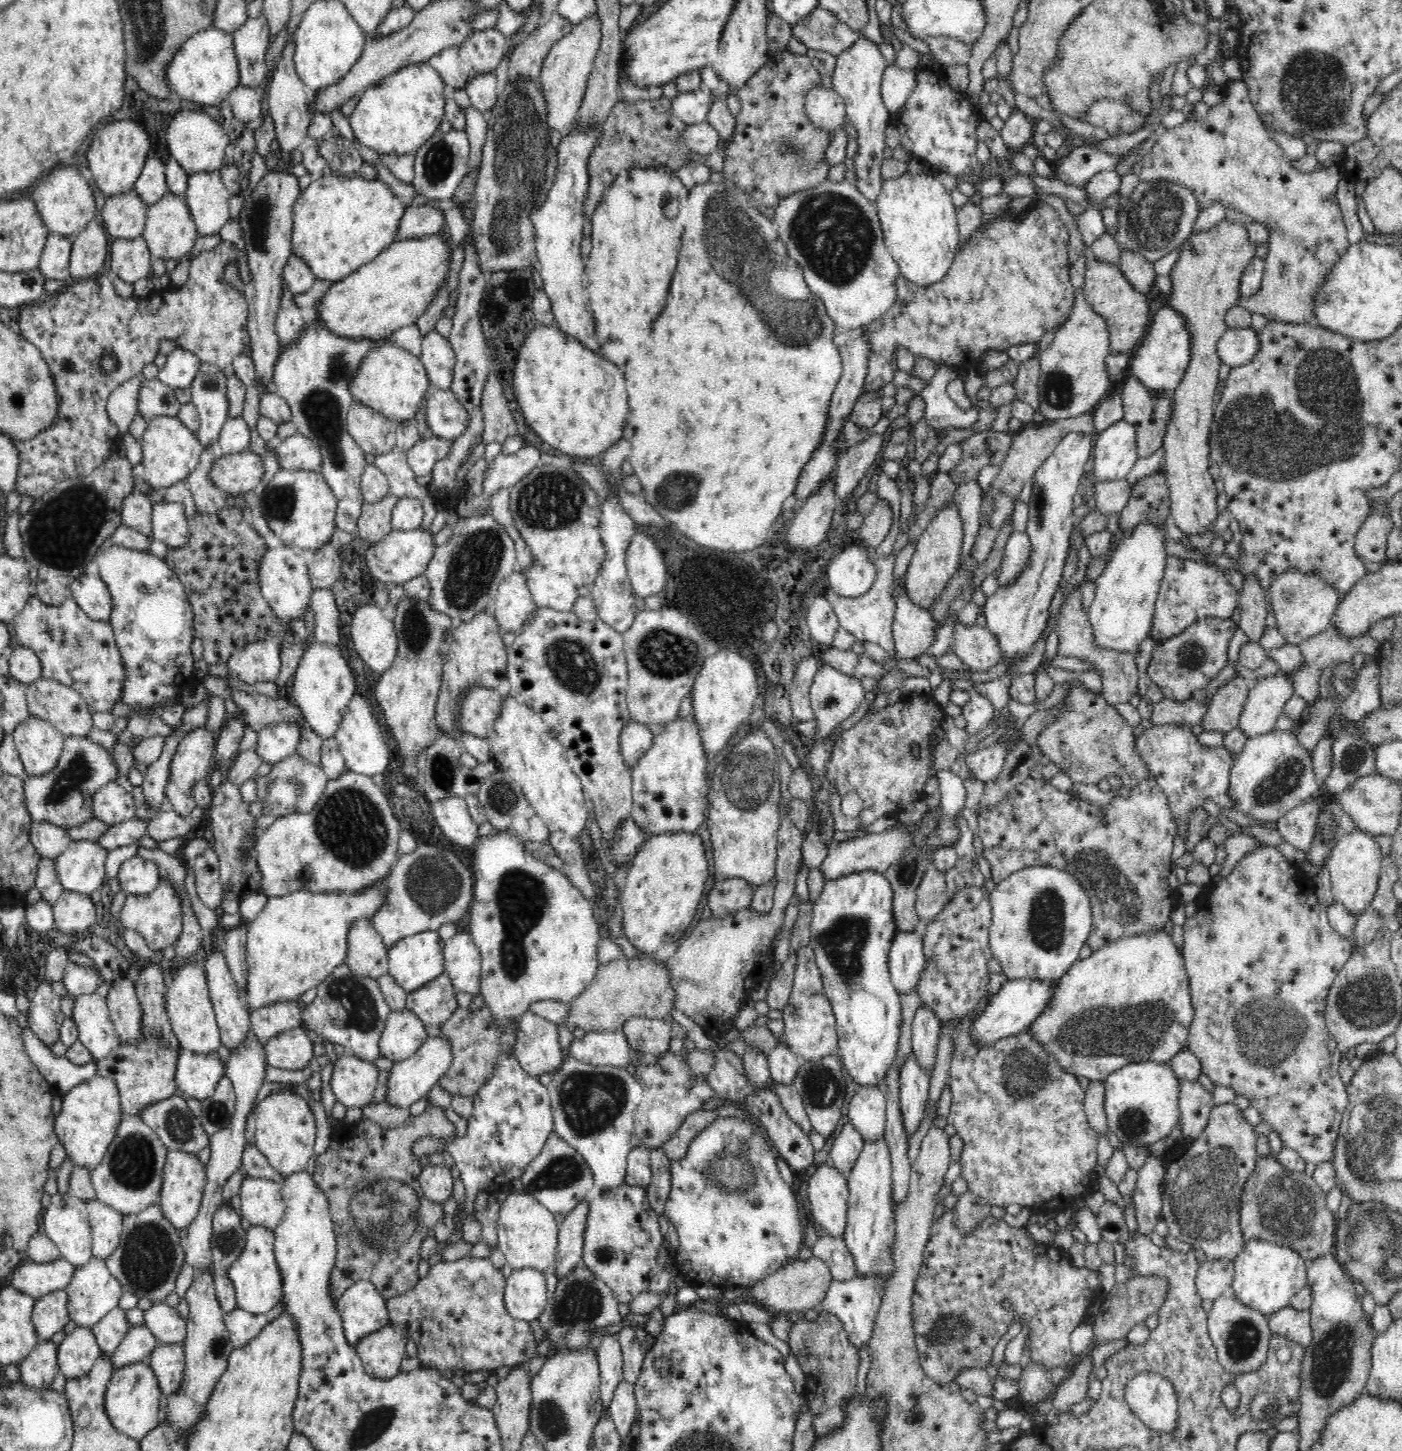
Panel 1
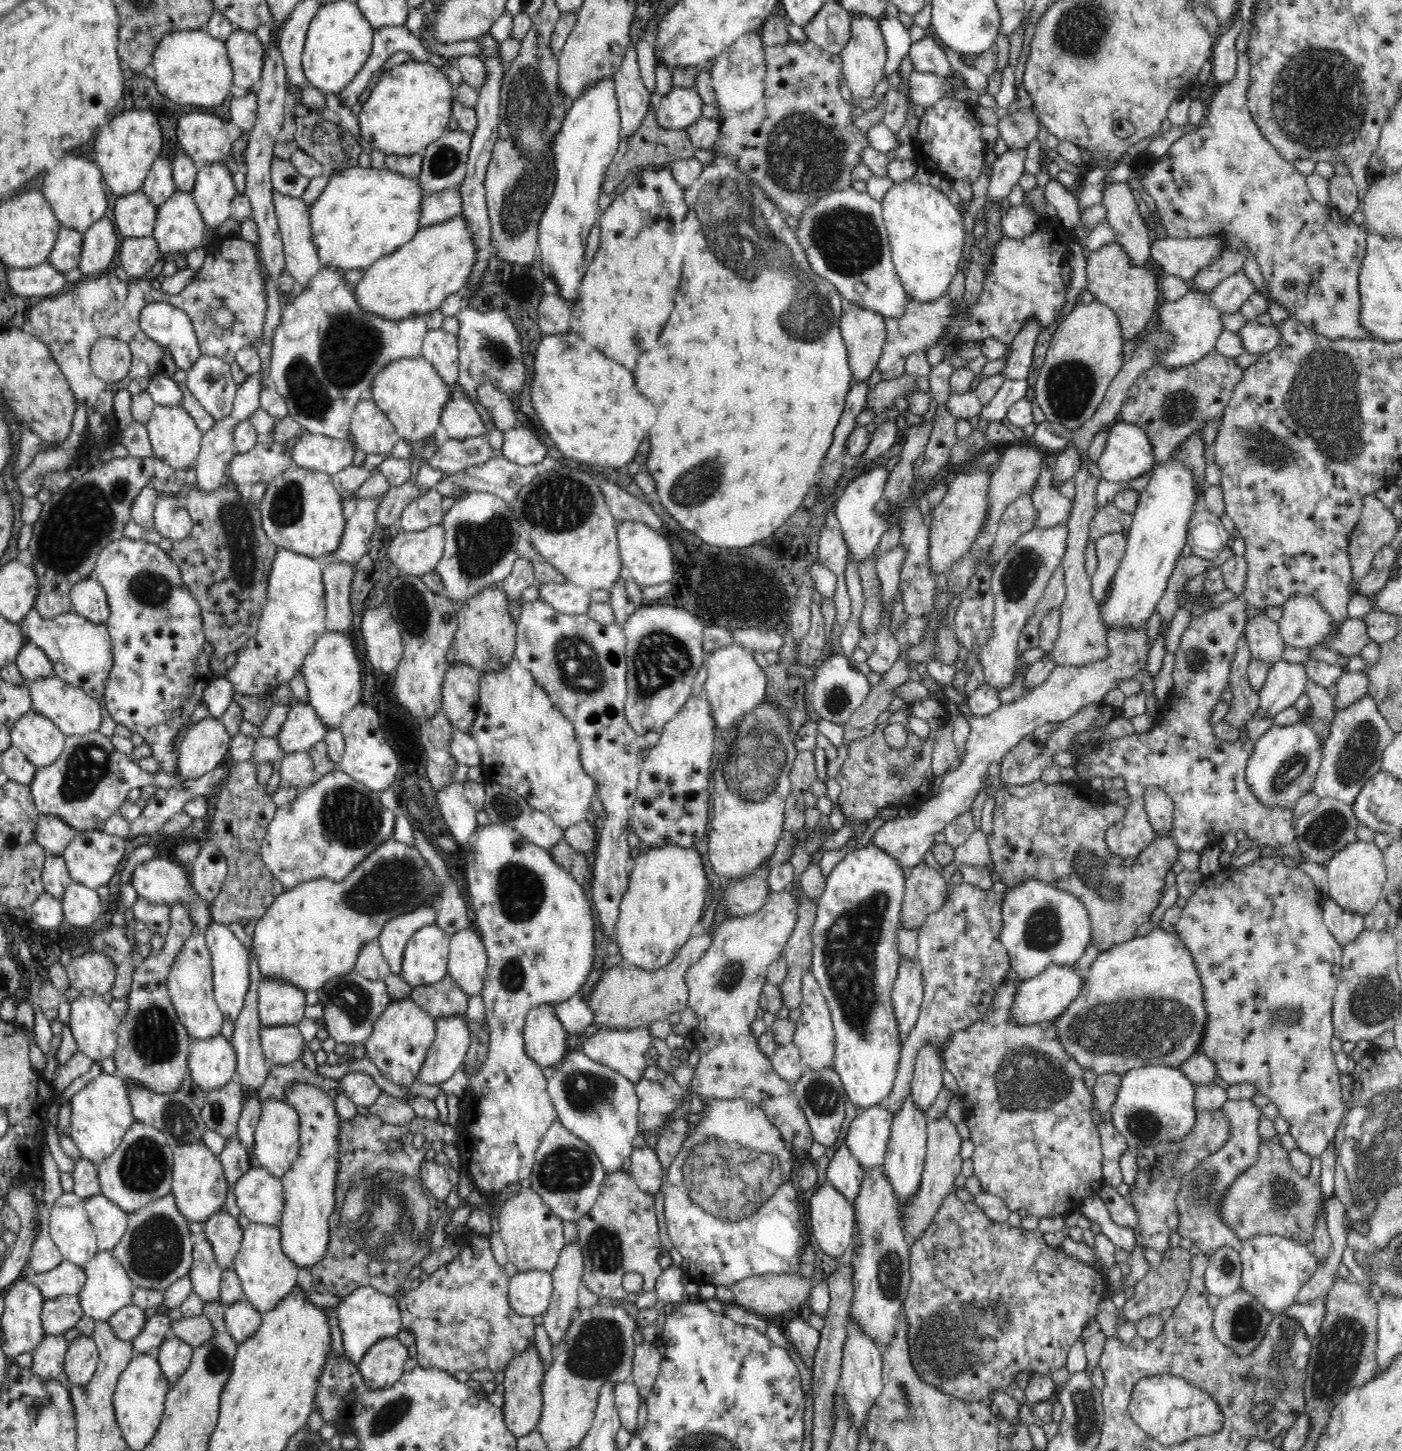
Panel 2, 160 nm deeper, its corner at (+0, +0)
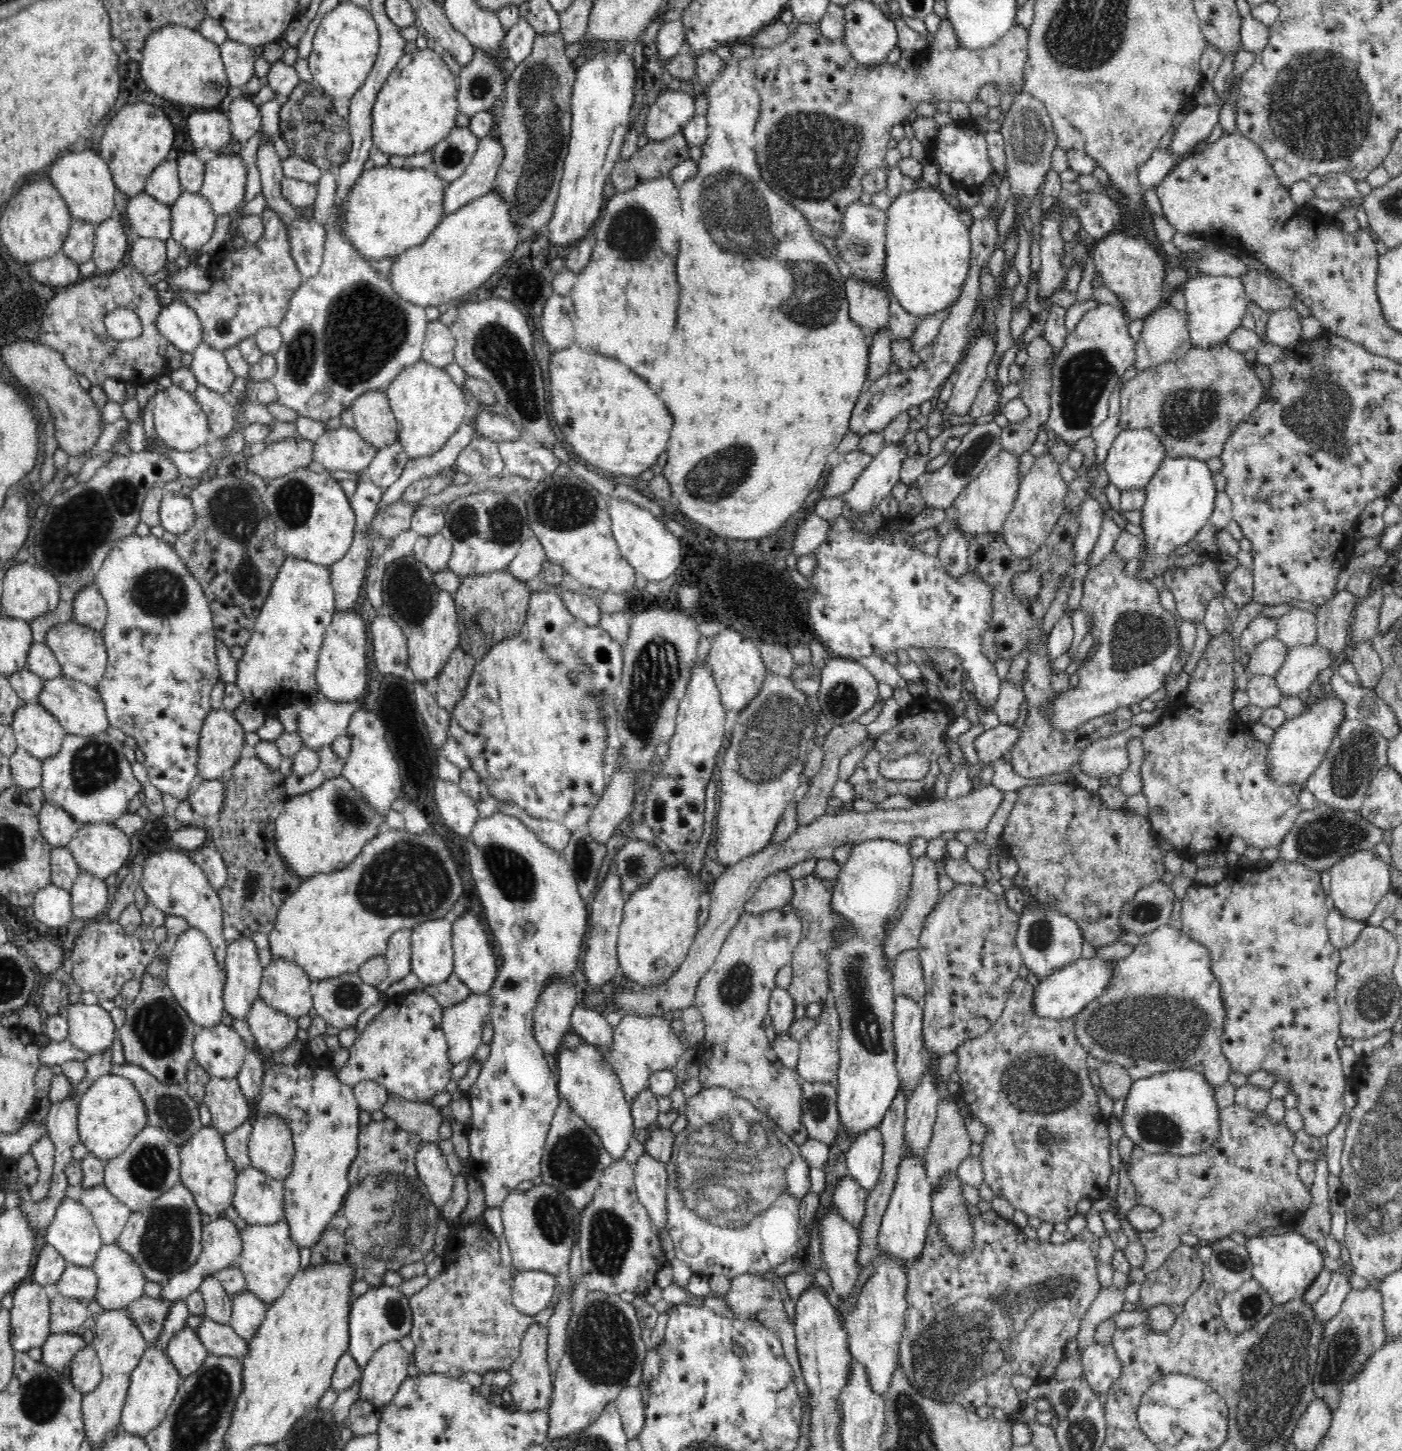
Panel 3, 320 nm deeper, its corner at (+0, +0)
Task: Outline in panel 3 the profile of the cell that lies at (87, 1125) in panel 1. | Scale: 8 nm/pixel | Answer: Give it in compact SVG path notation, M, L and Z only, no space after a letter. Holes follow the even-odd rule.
M104 1074L80 1096L79 1138L90 1154L104 1162L117 1158L148 1126L147 1112L140 1093L126 1077Z

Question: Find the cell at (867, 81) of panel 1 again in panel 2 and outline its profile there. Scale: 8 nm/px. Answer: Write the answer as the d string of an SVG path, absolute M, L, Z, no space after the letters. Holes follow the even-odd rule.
M868 16L851 18L851 37L846 46L839 52L842 61L843 81L850 89L854 100L870 98L876 84L882 80L886 64L886 41L880 32L878 20Z

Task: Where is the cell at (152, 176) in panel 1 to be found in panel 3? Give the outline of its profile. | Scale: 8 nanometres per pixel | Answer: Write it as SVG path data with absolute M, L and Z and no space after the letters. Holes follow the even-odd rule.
M172 150L167 160L149 174L143 193L165 205L176 202L184 192L179 182L177 158L177 152Z

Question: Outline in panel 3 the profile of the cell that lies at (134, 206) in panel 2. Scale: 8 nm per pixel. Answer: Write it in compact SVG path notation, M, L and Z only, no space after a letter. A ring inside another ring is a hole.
M148 194L130 197L126 204L127 220L138 237L163 241L171 236L170 205L156 201Z

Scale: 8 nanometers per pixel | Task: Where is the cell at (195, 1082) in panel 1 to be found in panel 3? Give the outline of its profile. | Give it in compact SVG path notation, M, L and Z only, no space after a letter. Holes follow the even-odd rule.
M224 1023L198 1028L192 1047L195 1059L210 1077L226 1079L237 1078L247 1050L244 1039Z

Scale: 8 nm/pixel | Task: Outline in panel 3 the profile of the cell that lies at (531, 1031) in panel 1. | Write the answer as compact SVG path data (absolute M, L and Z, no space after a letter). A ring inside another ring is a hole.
M554 977L538 997L533 1010L533 1033L544 1054L560 1052L558 1048L571 1028L574 1006L576 990L566 977Z

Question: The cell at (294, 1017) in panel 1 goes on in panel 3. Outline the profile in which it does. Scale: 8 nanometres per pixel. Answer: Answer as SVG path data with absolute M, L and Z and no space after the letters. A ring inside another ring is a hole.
M272 960L264 967L258 992L268 1007L297 1019L313 1007L311 987L310 977L300 965Z

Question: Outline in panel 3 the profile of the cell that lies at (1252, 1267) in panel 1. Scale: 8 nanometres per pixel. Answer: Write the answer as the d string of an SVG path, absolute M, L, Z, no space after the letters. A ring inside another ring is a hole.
M1291 1229L1279 1235L1248 1237L1244 1246L1251 1259L1252 1278L1266 1289L1275 1305L1302 1299L1304 1292L1324 1268L1324 1256L1320 1248L1308 1237Z

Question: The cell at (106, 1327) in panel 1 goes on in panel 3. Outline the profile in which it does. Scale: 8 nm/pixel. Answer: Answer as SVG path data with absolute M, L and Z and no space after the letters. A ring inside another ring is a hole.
M145 1294L136 1301L131 1302L126 1309L130 1311L130 1317L138 1325L138 1331L149 1344L154 1342L164 1328L171 1301L160 1298L148 1297Z

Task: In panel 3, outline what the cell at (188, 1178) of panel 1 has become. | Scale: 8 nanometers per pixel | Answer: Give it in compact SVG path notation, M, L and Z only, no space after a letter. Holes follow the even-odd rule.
M202 1126L184 1145L179 1147L181 1184L194 1195L200 1214L221 1216L232 1204L237 1171L226 1153L223 1135L213 1126Z

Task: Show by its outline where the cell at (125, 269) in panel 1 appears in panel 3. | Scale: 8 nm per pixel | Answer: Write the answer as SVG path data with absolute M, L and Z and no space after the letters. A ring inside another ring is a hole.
M135 238L130 246L130 260L130 264L144 275L156 274L166 269L166 241L157 238Z

